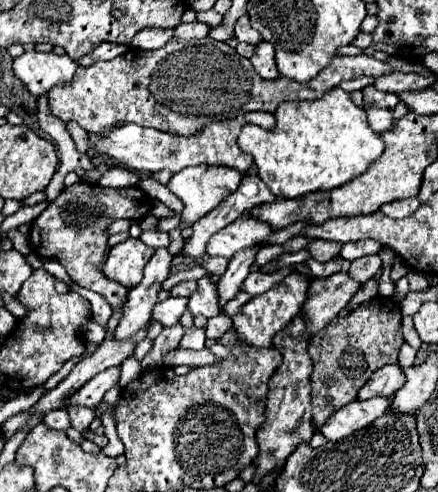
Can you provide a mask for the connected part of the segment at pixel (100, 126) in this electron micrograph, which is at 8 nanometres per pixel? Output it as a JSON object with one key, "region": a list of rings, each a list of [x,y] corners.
{"region":[[[210,36],[200,42],[180,42],[172,38],[158,50],[130,48],[124,56],[116,56],[114,60],[96,62],[88,68],[80,66],[72,82],[48,92],[48,106],[52,116],[62,122],[76,122],[88,134],[96,136],[106,134],[118,122],[134,122],[160,132],[192,136],[216,120],[236,118],[248,112],[274,114],[282,102],[318,100],[344,80],[382,76],[386,72],[396,72],[396,68],[374,56],[360,54],[334,58],[312,82],[292,82],[284,76],[264,80],[252,70],[252,62],[226,42],[218,42]]]}

